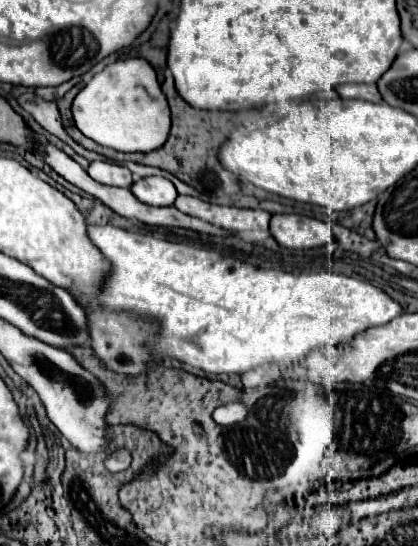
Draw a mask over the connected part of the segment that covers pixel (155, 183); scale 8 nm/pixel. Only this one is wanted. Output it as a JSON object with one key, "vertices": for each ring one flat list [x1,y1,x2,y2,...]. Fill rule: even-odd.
{"vertices":[[144,177,144,179,136,181,130,187,130,191,136,195,136,199,140,199,142,203,152,205,152,207,174,205,174,201,178,197,172,181,168,181,164,177]]}

